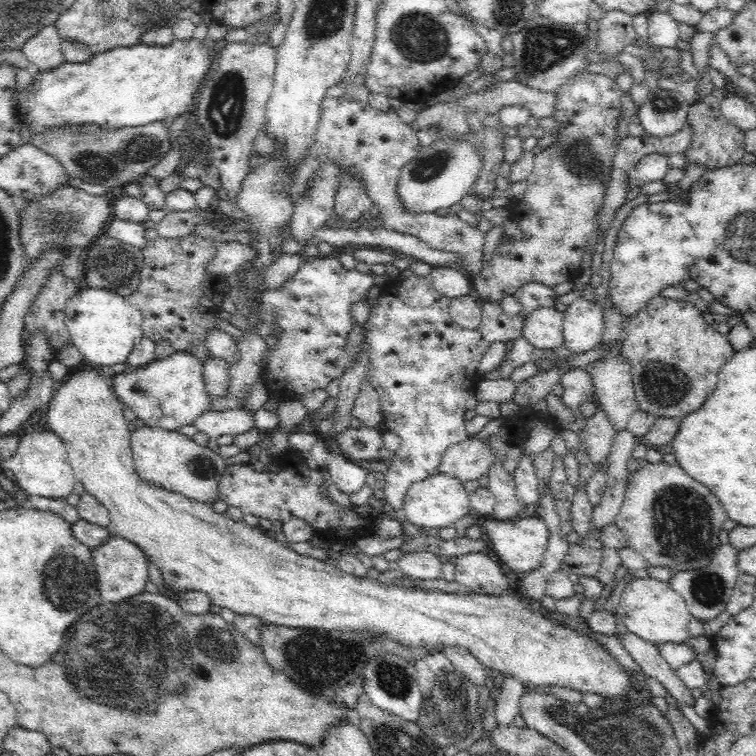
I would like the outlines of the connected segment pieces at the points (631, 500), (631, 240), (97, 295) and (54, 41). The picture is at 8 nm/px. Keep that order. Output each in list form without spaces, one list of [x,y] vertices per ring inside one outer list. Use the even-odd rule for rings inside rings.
[[[663,461],[659,464],[643,462],[640,469],[630,472],[627,477],[627,486],[624,503],[615,518],[615,525],[626,535],[629,548],[638,552],[651,567],[670,567],[675,571],[700,570],[707,566],[718,550],[718,532],[727,514],[718,502],[718,498],[700,482],[692,480],[684,474],[678,463],[668,466]]]
[[[688,200],[658,202],[658,204],[647,201],[632,208],[618,231],[609,265],[612,276],[609,283],[609,296],[611,296],[609,300],[612,301],[617,312],[623,314],[625,318],[632,317],[639,310],[644,309],[644,306],[647,306],[653,297],[659,296],[658,292],[662,288],[677,285],[688,278],[688,270],[692,269],[690,251],[694,243],[694,231],[692,231],[691,224],[682,218],[682,210],[686,204],[688,204]]]
[[[87,287],[79,290],[64,309],[65,323],[71,336],[71,342],[82,352],[87,365],[98,368],[127,362],[127,356],[133,346],[144,335],[141,329],[140,311],[126,296],[115,291]]]
[[[47,24],[38,30],[34,36],[28,38],[21,51],[31,62],[36,72],[50,71],[63,64],[64,57],[61,51],[60,37],[53,24]]]

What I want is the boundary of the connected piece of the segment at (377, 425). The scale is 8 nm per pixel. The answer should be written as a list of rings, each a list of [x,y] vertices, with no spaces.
[[[366,378],[360,383],[359,395],[355,398],[350,412],[351,416],[360,420],[362,425],[379,433],[385,431],[384,414],[381,412],[379,396]]]

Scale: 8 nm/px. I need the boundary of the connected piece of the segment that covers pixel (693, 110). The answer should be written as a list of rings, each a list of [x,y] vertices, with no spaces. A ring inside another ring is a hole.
[[[715,88],[710,95],[702,96],[690,108],[687,120],[693,128],[693,139],[685,155],[687,162],[699,162],[707,170],[735,165],[744,156],[745,131],[730,124],[721,114],[720,101],[725,97],[723,89]]]

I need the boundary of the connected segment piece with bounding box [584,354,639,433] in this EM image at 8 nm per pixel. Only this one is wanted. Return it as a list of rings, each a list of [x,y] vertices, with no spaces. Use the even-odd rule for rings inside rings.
[[[608,355],[584,368],[593,378],[597,400],[616,433],[627,429],[627,424],[639,409],[634,398],[630,363],[618,355]]]

